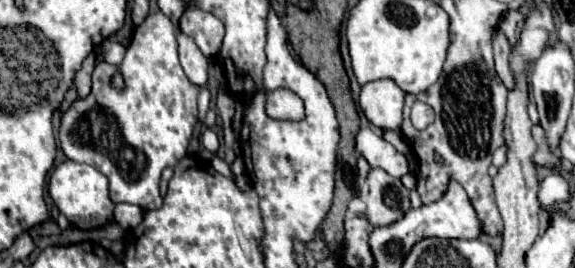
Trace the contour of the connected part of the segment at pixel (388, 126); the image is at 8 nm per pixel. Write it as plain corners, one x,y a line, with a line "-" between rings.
375,80
361,88
359,106
367,120
381,130
401,130
405,94
393,80

